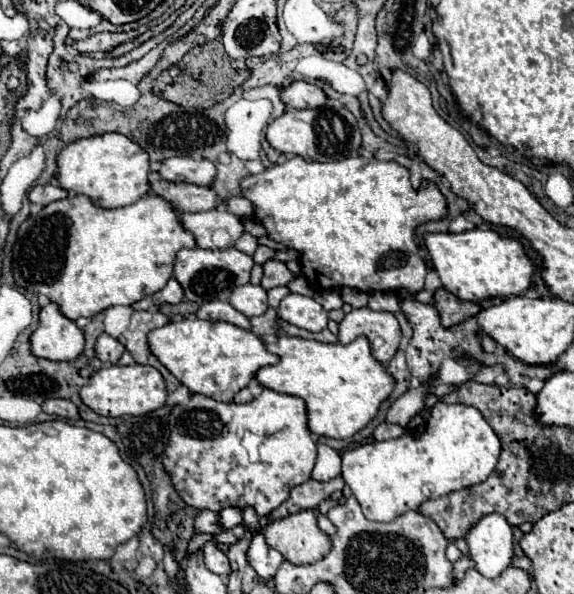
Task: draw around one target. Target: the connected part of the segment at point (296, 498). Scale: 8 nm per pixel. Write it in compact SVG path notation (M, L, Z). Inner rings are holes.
M342 476L328 480L328 482L316 482L316 480L306 480L304 484L298 484L290 490L288 500L284 500L276 510L272 510L268 514L268 520L282 520L290 514L302 512L302 510L316 510L320 506L320 502L328 500L336 490L342 490L344 482Z

